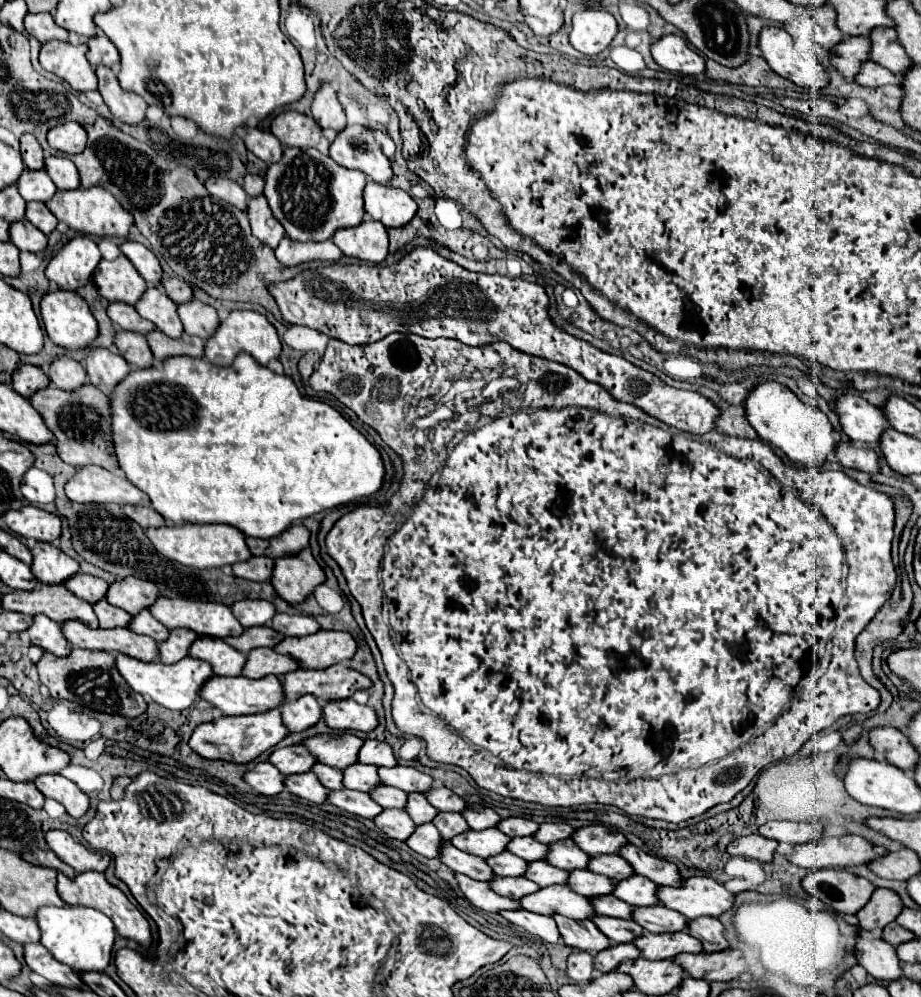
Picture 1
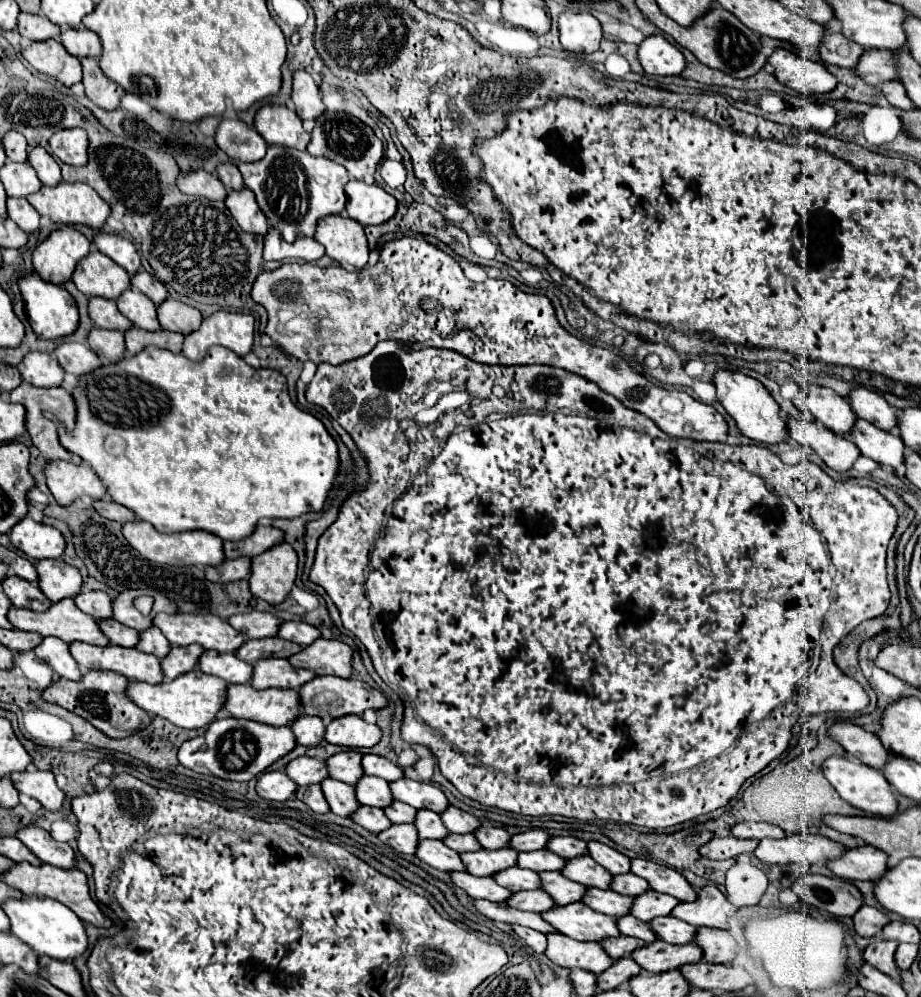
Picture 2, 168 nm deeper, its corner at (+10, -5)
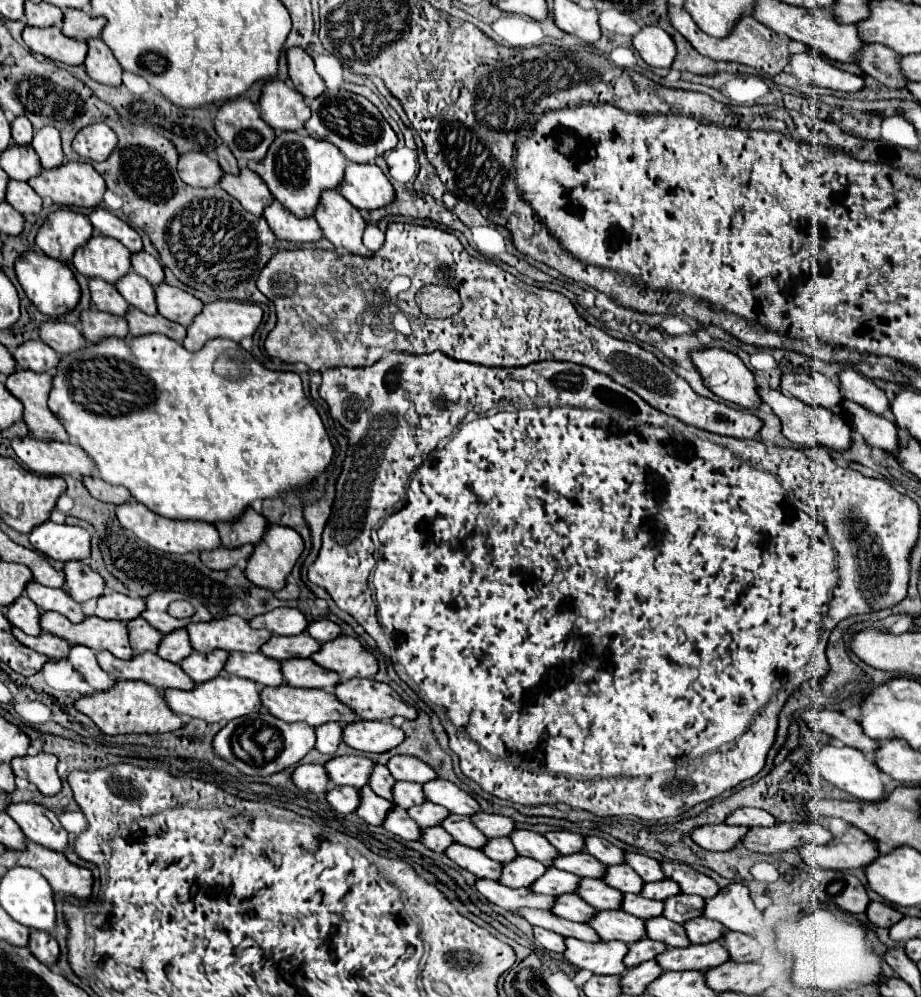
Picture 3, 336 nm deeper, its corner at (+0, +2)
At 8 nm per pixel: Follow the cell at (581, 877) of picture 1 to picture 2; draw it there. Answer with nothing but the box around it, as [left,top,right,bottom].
[583,887,633,919]

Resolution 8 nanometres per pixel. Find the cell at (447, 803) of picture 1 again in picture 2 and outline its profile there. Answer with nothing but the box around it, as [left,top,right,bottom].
[441,807,481,833]

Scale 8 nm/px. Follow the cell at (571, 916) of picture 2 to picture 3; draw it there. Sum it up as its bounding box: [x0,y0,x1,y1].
[587,910,645,944]

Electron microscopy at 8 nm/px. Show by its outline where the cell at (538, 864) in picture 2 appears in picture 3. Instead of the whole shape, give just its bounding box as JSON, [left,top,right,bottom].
[551,852,605,878]

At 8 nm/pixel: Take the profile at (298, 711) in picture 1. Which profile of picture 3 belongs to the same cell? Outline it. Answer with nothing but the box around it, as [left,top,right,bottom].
[315,722,341,754]

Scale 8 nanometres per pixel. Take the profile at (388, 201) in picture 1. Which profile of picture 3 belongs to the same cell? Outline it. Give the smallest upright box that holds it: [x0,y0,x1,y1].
[339,162,395,210]

